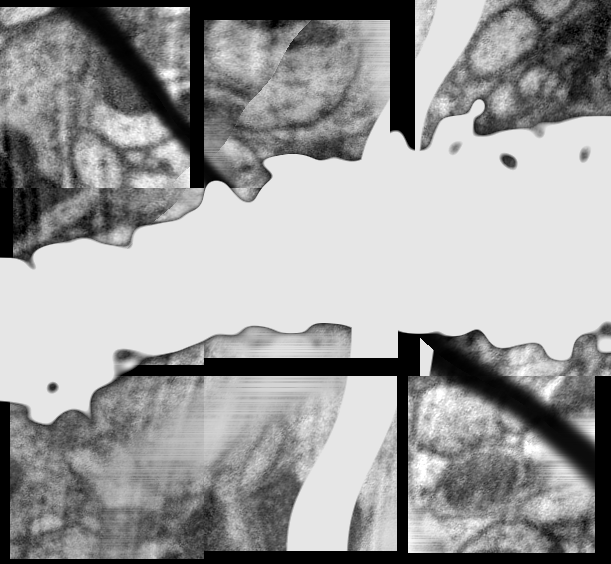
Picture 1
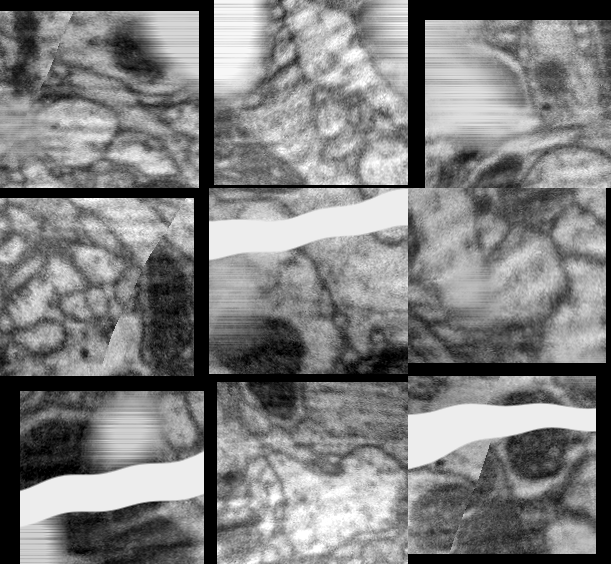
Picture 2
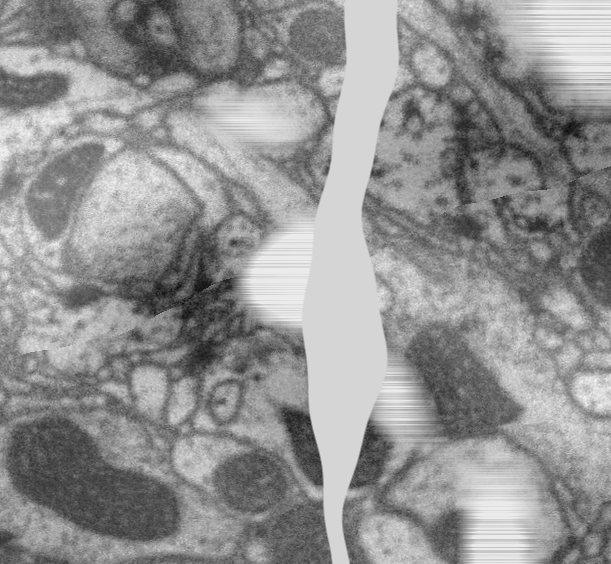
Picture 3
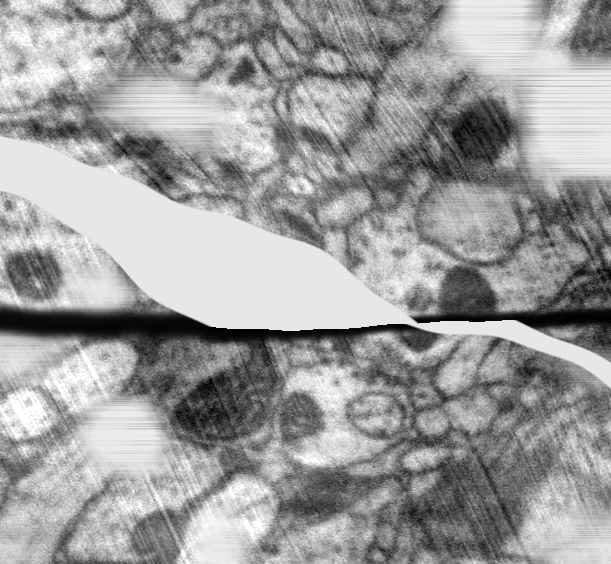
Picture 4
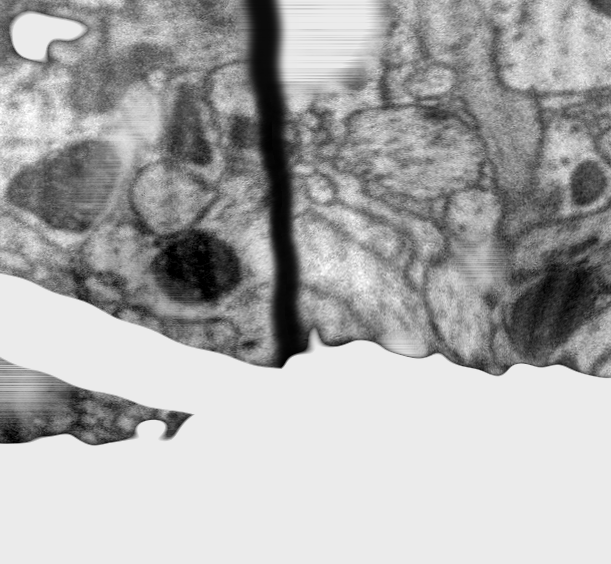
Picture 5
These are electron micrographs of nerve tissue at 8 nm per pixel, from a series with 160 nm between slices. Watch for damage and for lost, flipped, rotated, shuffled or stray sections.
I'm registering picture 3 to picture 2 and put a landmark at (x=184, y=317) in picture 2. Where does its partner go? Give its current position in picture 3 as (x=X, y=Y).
(x=456, y=365)

